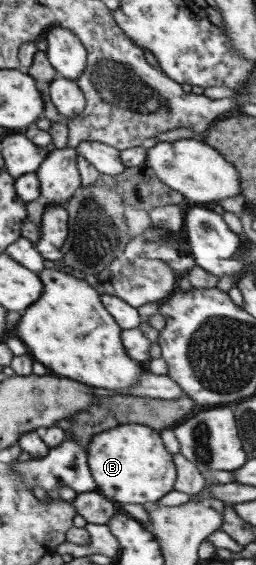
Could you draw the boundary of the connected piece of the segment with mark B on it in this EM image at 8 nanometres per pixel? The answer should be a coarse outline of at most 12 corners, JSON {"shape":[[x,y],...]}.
{"shape":[[157,431],[93,435],[86,464],[103,498],[155,503],[176,469]]}

